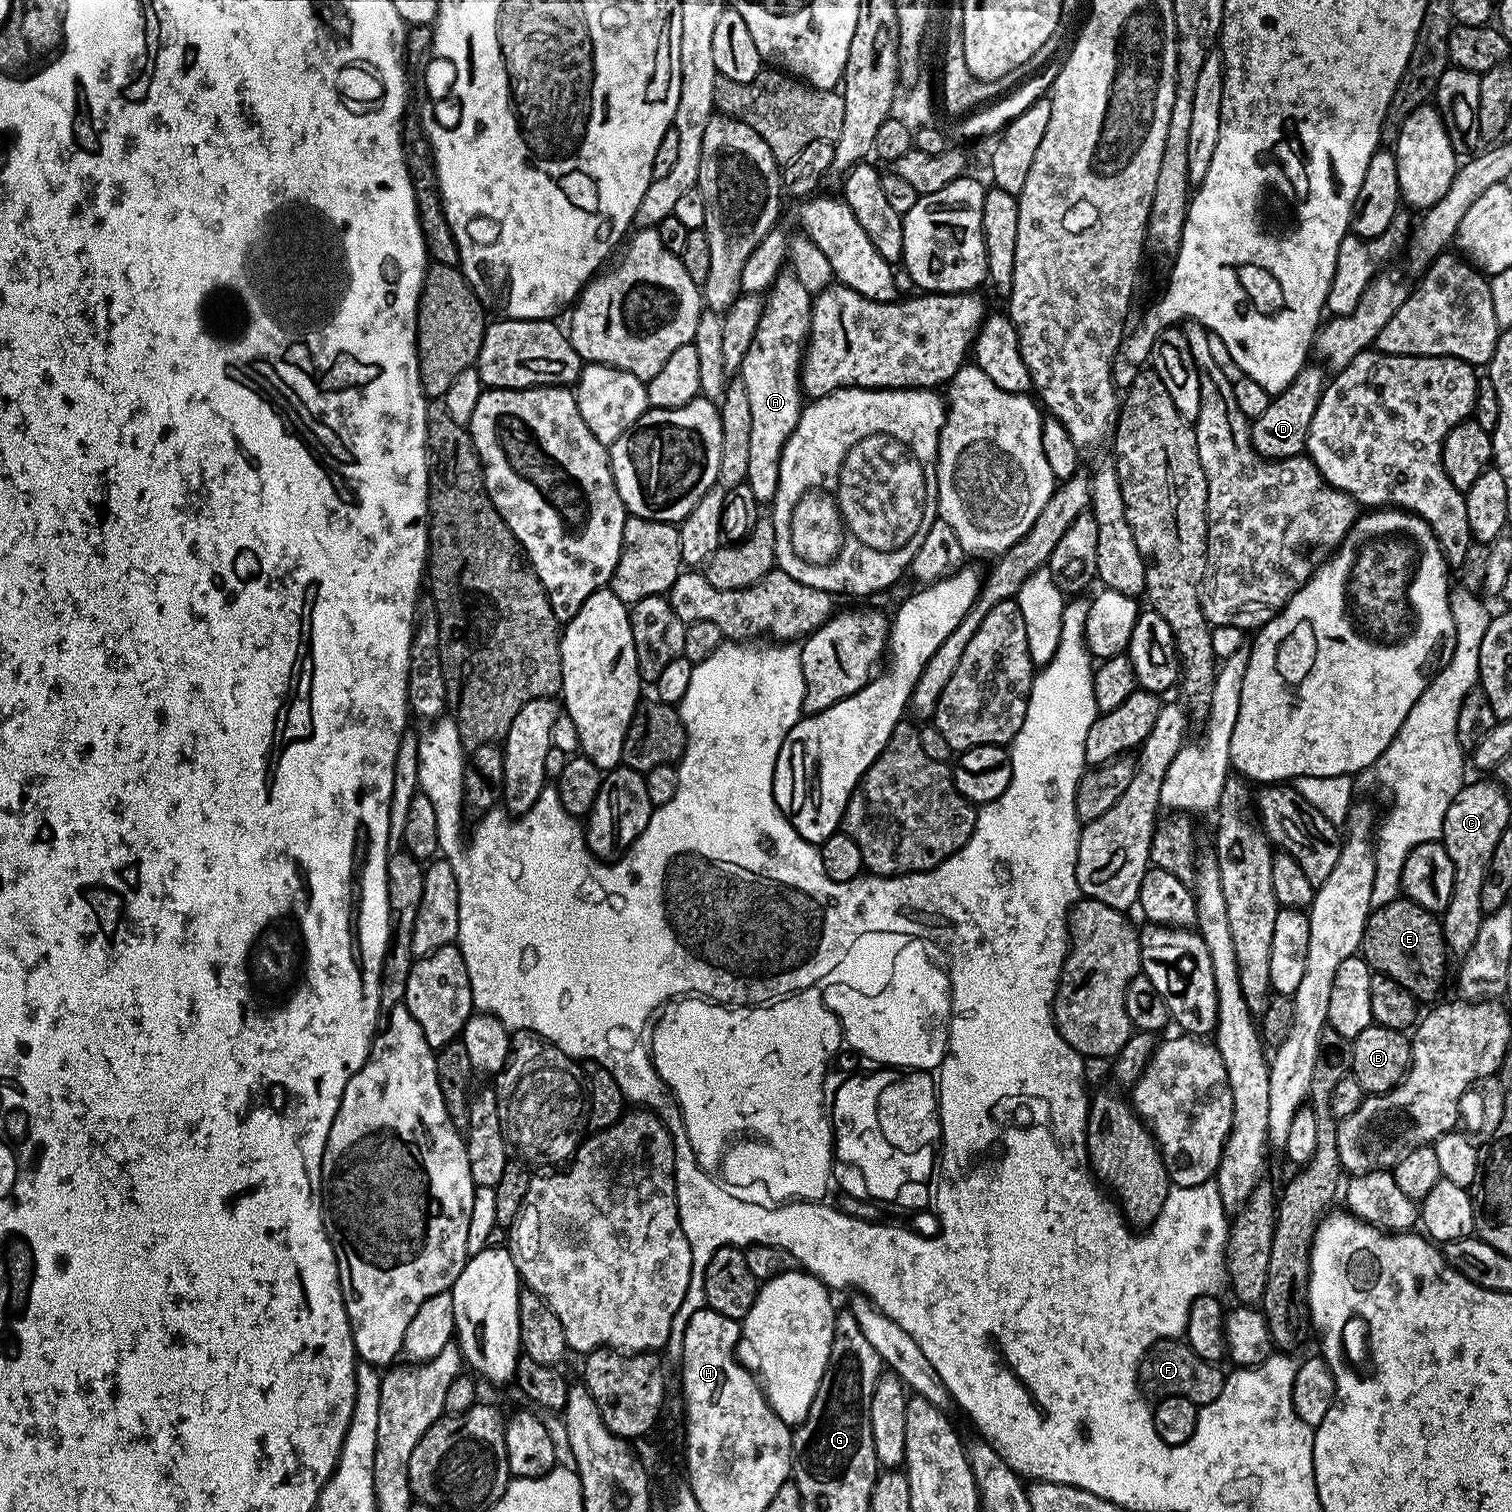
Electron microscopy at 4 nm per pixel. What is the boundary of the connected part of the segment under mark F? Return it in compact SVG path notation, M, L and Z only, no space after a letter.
M1177 1338L1159 1340L1153 1348L1148 1349L1148 1353L1140 1360L1138 1379L1141 1393L1149 1397L1181 1396L1190 1398L1190 1402L1197 1406L1203 1406L1225 1395L1224 1376L1220 1370L1217 1365L1206 1362L1206 1358L1198 1358L1198 1354L1194 1354L1194 1350L1190 1350L1183 1339Z

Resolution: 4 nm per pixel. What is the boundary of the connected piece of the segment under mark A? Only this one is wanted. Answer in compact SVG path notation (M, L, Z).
M777 276L763 297L762 318L738 373L738 379L746 386L746 395L750 397L750 414L754 421L754 426L750 426L747 484L754 492L754 498L764 506L771 505L778 490L780 455L790 434L794 434L794 426L798 426L800 411L806 403L800 386L800 365L812 331L813 299L813 293L808 292L796 276Z

